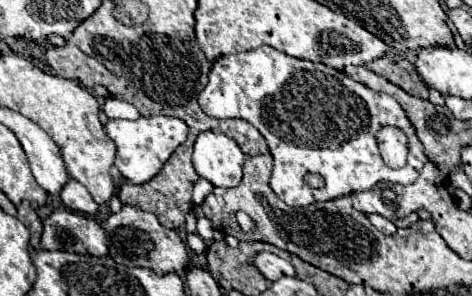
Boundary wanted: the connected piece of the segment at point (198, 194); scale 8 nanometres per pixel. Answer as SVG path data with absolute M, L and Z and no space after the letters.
M200 179L196 185L194 185L194 203L200 205L204 201L204 197L214 189L212 183L208 183L206 179Z

